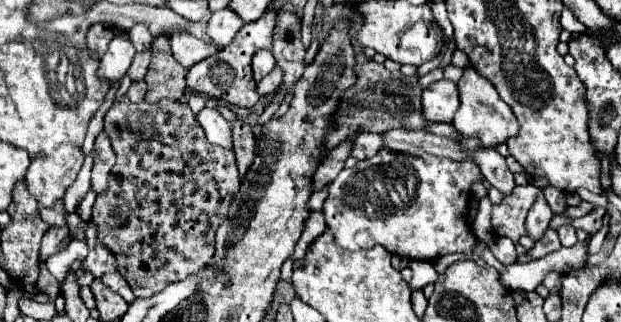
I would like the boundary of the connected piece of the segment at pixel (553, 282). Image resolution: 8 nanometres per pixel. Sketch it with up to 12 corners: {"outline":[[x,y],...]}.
{"outline":[[549,273],[541,281],[551,293],[561,291],[561,273]]}

